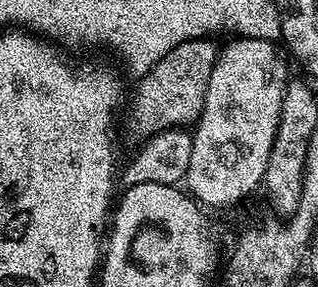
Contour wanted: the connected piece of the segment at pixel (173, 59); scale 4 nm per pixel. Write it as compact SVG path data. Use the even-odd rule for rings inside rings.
M210 36L184 40L184 44L176 44L168 56L156 60L152 69L137 79L138 87L131 98L129 95L124 118L126 114L126 126L139 140L147 140L165 130L190 128L197 123L206 107L208 80L212 80L212 68L218 59L220 46L214 41Z

